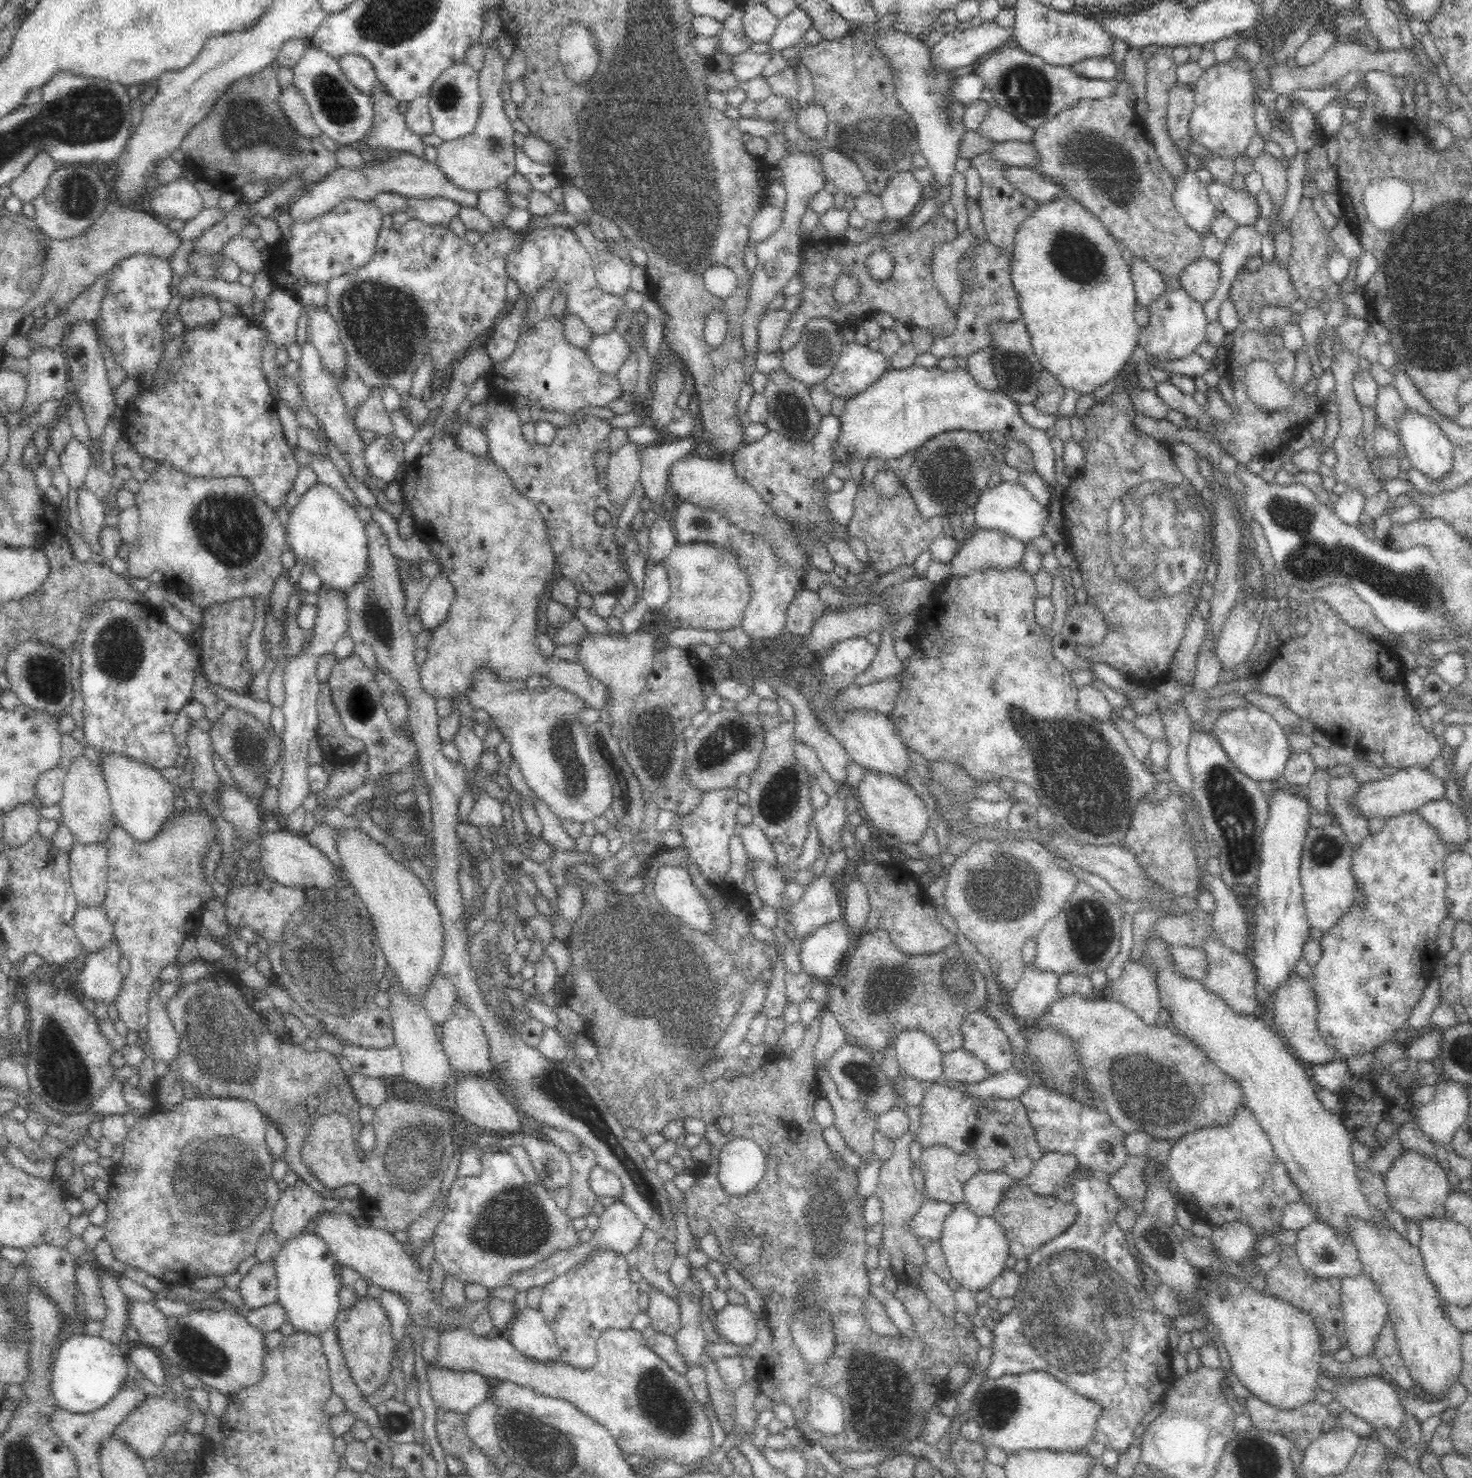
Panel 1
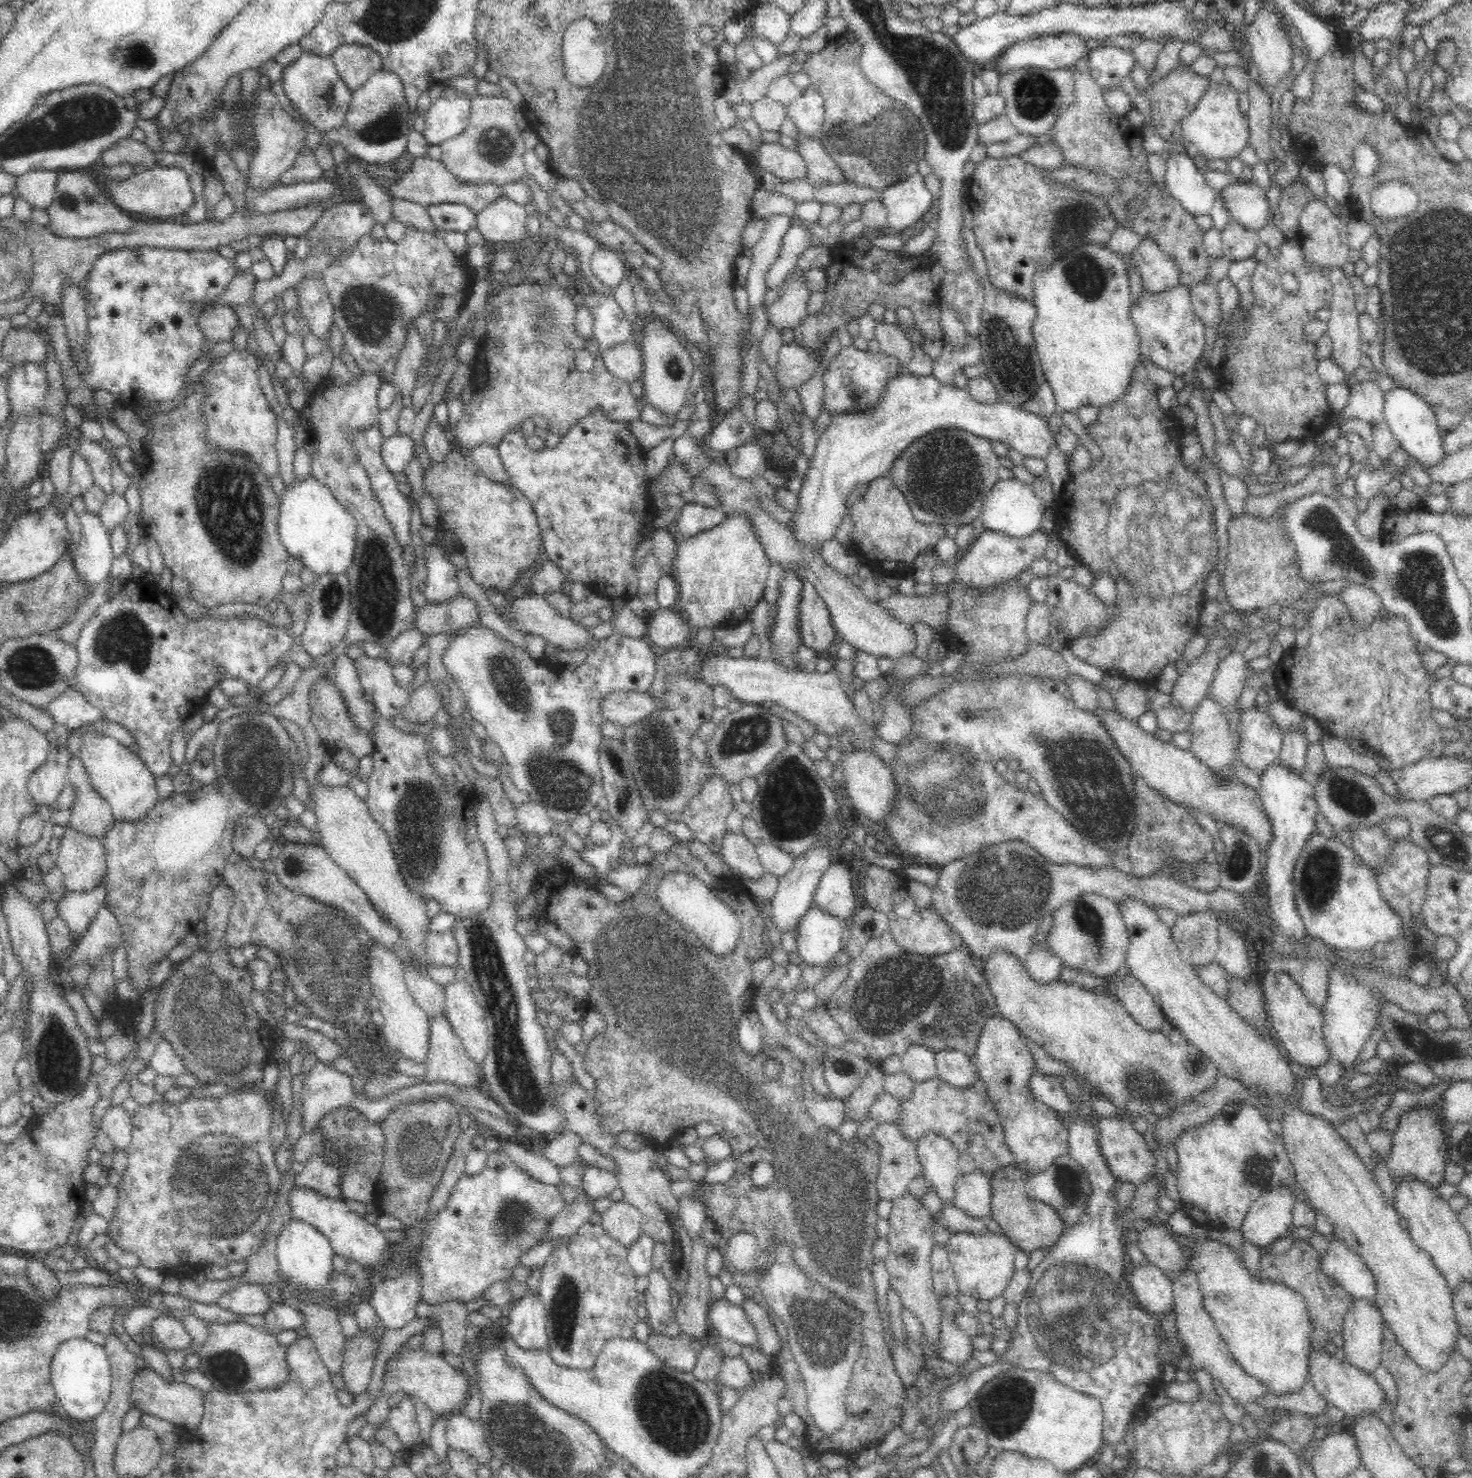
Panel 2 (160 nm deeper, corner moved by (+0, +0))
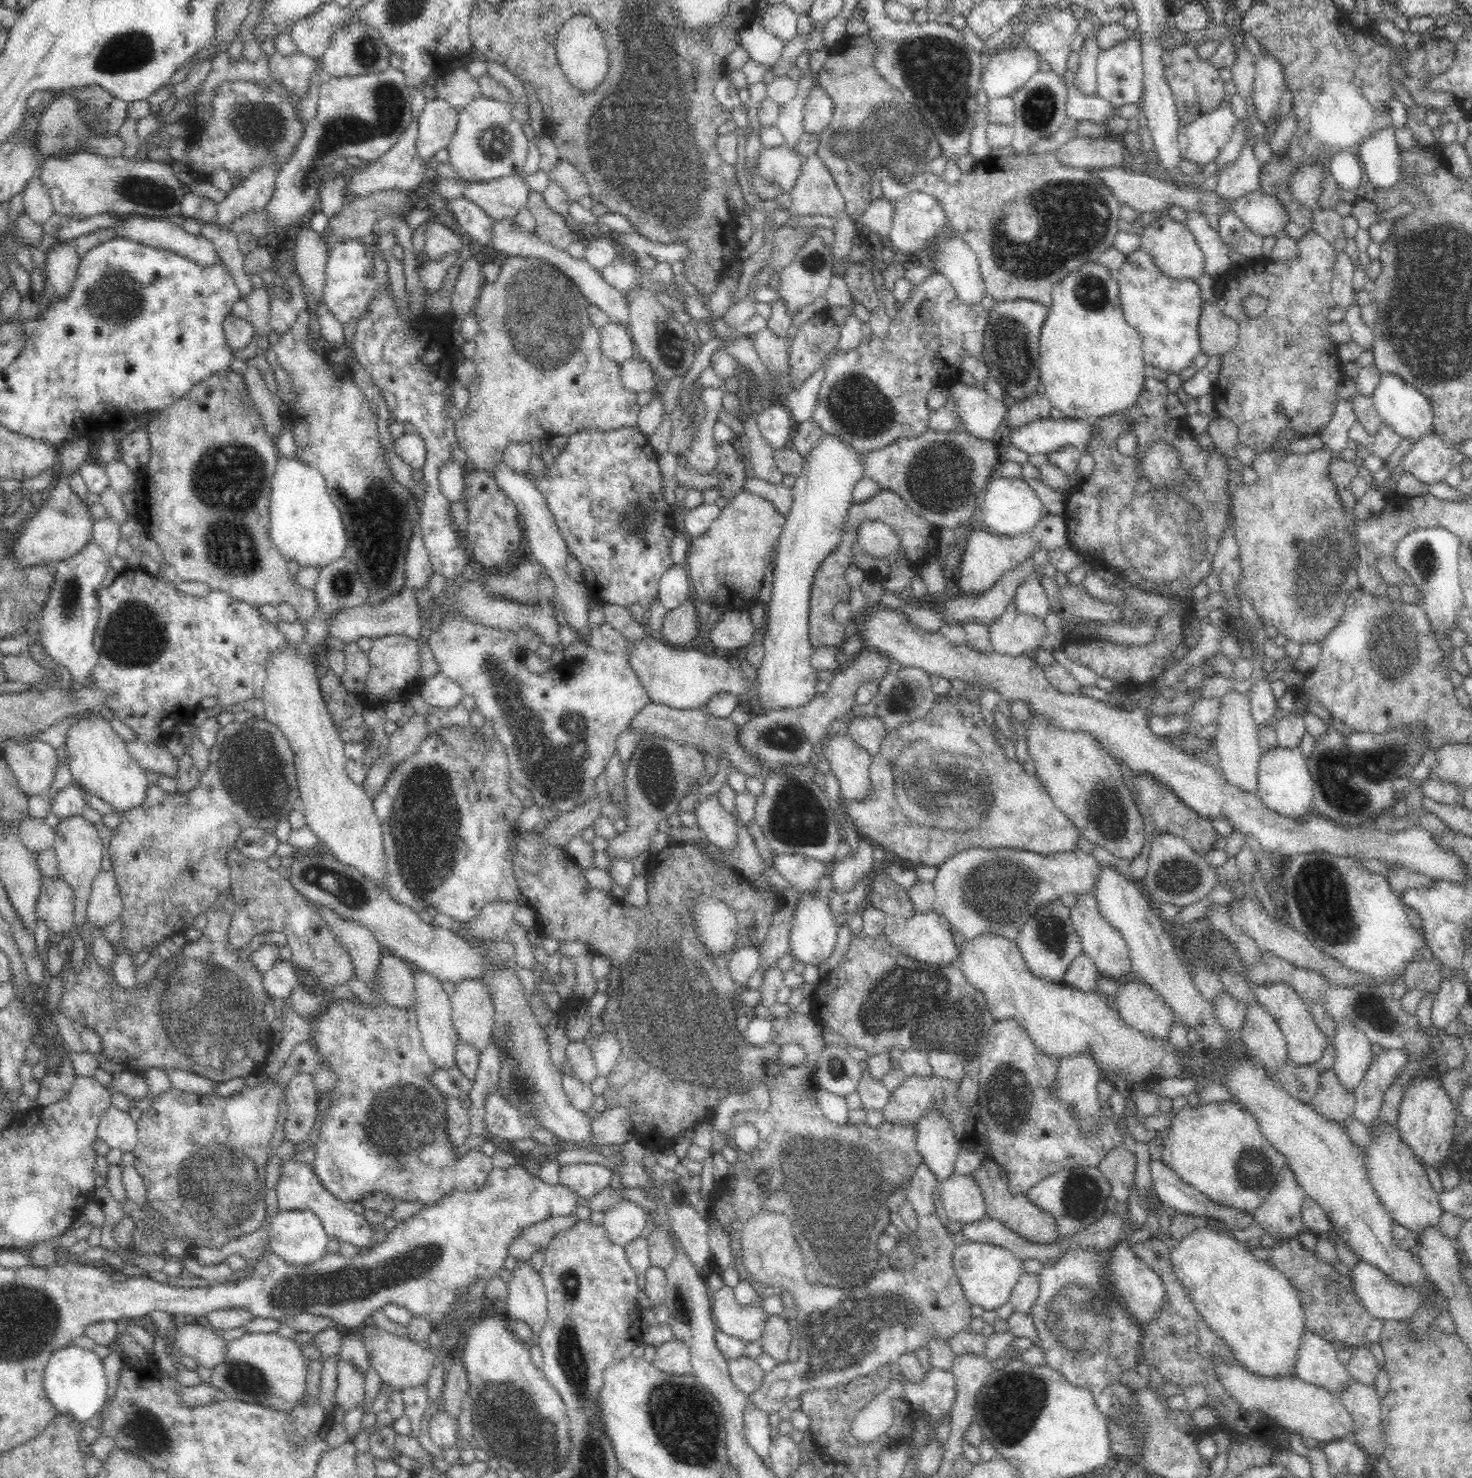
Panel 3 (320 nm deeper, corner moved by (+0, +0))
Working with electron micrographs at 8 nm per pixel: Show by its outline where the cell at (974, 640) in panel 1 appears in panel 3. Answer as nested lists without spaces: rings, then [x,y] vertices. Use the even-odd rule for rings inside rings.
[[[1033,715],[1032,718],[1031,725],[1028,725],[1026,729],[1028,752],[1034,760],[1038,778],[1046,787],[1056,807],[1074,822],[1081,837],[1092,845],[1102,846],[1115,859],[1132,863],[1132,860],[1136,860],[1142,854],[1146,844],[1144,818],[1138,809],[1137,802],[1122,780],[1117,760],[1102,749],[1098,741],[1086,732],[1062,731],[1054,725],[1048,725],[1044,717],[1038,719],[1036,715]]]

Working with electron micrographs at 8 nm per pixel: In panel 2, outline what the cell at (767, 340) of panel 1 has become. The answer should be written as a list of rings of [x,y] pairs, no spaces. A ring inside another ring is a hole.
[[[795,267],[790,270],[784,282],[778,287],[778,296],[767,318],[778,329],[794,329],[809,316],[808,301],[814,291],[810,290],[811,283],[802,269]]]

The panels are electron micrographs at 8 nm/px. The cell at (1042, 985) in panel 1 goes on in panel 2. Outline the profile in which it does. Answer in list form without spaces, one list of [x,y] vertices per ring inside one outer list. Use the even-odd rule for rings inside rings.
[[[1052,928],[1048,931],[1044,942],[1042,940],[1032,942],[1030,951],[1026,954],[1026,958],[1023,960],[1026,970],[1030,973],[1030,976],[1040,984],[1050,984],[1052,981],[1059,980],[1061,968],[1064,966],[1063,960],[1056,953],[1054,953],[1052,949],[1050,949],[1050,946],[1052,946],[1050,945],[1050,932],[1052,932]]]

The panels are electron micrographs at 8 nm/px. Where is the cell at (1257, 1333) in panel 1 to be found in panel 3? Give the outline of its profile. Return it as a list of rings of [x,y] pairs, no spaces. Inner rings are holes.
[[[1210,1227],[1196,1228],[1171,1248],[1170,1264],[1179,1284],[1188,1293],[1206,1325],[1222,1337],[1238,1363],[1262,1376],[1276,1376],[1295,1370],[1295,1359],[1305,1321],[1297,1291],[1274,1265],[1254,1256],[1250,1247]]]

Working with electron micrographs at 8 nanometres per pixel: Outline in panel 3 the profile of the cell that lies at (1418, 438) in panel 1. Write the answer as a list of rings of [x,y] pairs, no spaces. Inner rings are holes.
[[[1382,373],[1371,396],[1383,424],[1391,426],[1401,437],[1422,438],[1432,431],[1432,408],[1429,401],[1411,385],[1403,382],[1394,373]]]

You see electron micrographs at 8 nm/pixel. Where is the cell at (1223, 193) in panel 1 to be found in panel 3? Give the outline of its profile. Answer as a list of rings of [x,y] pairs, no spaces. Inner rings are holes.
[[[1258,190],[1249,192],[1233,202],[1233,212],[1260,236],[1277,236],[1284,233],[1289,223],[1286,207],[1274,196],[1265,195]]]

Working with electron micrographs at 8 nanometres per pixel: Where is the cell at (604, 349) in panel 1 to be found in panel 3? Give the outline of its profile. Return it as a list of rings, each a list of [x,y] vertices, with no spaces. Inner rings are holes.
[[[638,356],[632,358],[630,362],[626,362],[622,366],[621,372],[622,383],[624,383],[626,389],[629,389],[637,395],[642,394],[642,392],[656,394],[656,386],[658,386],[656,373]]]

